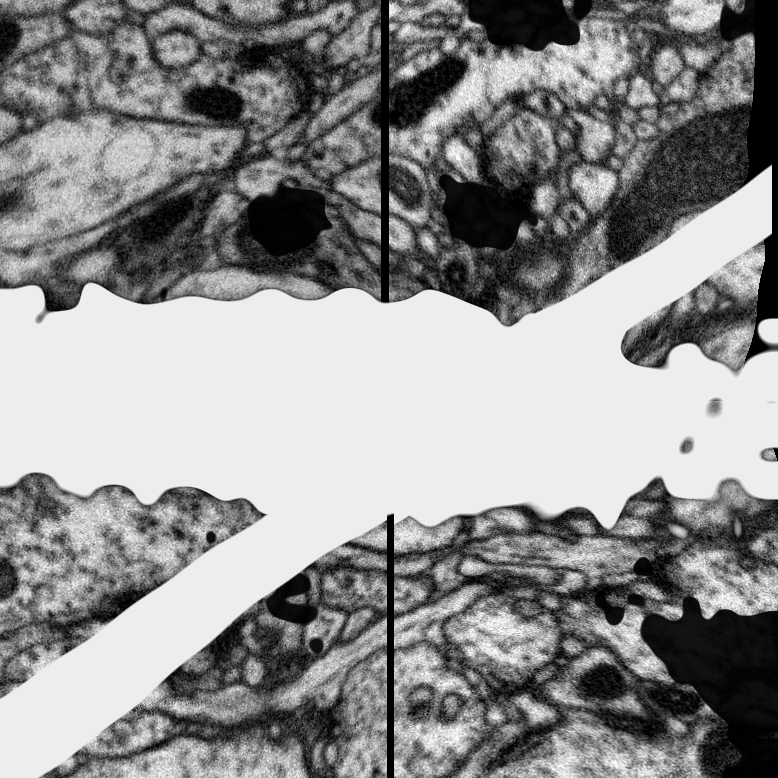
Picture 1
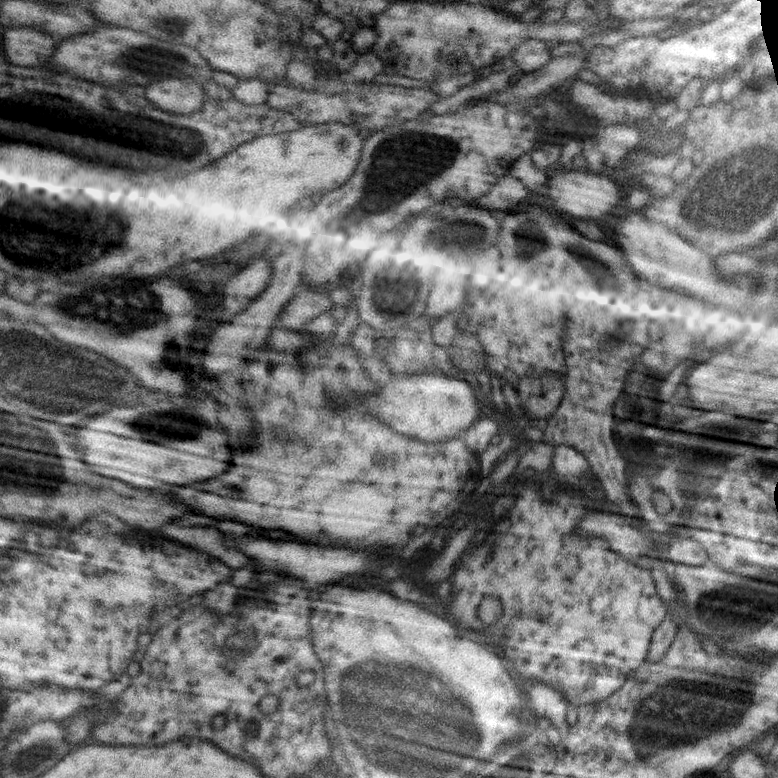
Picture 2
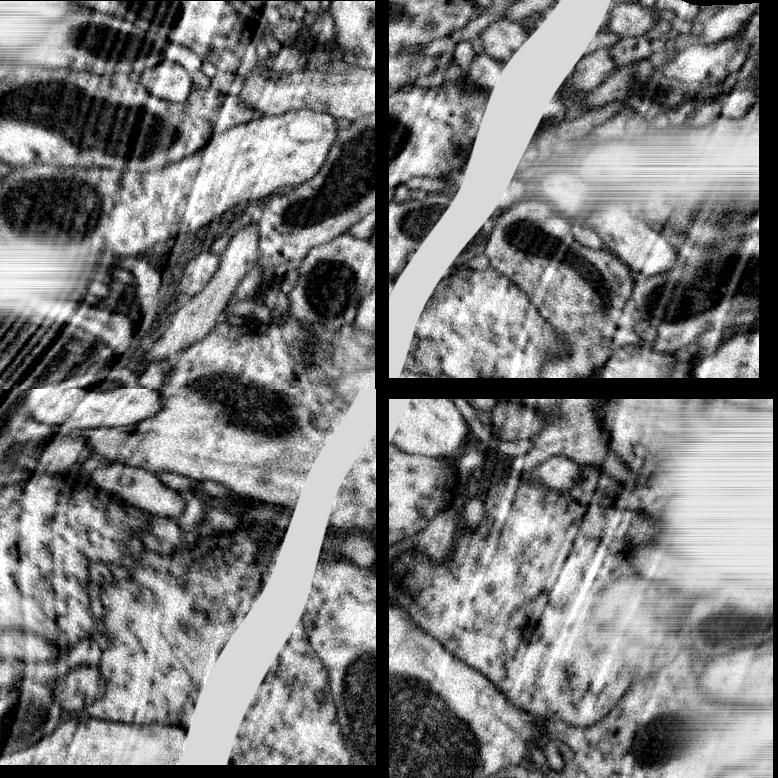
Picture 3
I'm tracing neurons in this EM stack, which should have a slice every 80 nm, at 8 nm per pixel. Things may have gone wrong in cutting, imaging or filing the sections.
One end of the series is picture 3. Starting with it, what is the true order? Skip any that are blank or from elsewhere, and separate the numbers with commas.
3, 2, 1

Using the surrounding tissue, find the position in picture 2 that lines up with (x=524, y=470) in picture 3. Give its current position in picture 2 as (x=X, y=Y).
(x=533, y=458)

